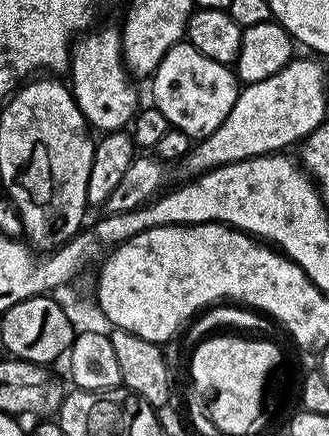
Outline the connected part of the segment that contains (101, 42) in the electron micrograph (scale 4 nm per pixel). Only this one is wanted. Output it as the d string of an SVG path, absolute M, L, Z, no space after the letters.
M95 27L90 31L84 32L70 46L70 73L69 88L75 96L77 107L83 112L84 119L92 130L99 129L100 134L117 133L126 130L134 122L135 114L141 108L141 102L139 102L139 93L135 90L136 82L131 74L127 72L127 66L123 63L123 38L118 28L98 29L98 27Z

